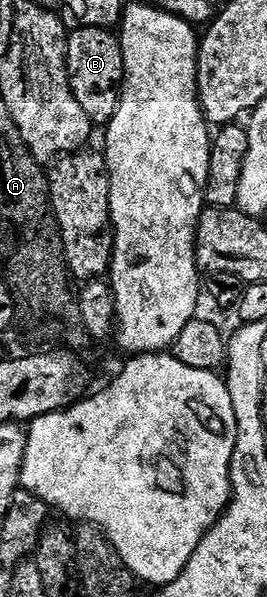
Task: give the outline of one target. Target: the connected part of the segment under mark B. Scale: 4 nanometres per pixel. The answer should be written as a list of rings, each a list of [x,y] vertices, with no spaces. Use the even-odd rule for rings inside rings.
[[[79,26],[67,36],[67,79],[71,85],[77,104],[89,116],[92,124],[106,124],[113,120],[119,107],[119,96],[123,93],[123,53],[118,37],[111,30],[102,30],[92,26]]]

